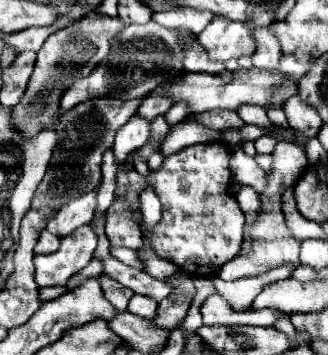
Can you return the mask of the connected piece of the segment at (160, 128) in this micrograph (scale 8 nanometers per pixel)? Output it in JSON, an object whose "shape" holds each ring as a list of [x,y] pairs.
{"shape":[[[156,116],[156,120],[152,120],[152,136],[150,140],[158,140],[158,138],[164,138],[170,130],[170,124],[166,122],[164,116]]]}

